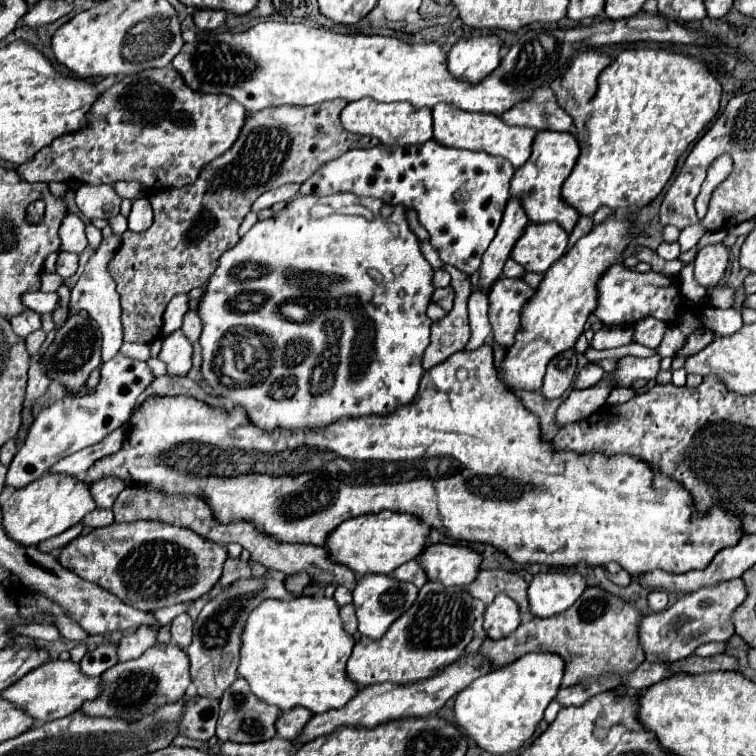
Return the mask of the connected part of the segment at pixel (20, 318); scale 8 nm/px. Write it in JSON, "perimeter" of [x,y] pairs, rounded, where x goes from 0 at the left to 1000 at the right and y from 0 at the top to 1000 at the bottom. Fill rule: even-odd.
{"perimeter":[[[29,411],[29,414],[19,417],[13,422],[13,427],[16,427],[16,435],[21,438],[21,443],[26,443],[26,446],[37,446],[42,438],[56,433],[53,414],[48,414],[48,411]]]}

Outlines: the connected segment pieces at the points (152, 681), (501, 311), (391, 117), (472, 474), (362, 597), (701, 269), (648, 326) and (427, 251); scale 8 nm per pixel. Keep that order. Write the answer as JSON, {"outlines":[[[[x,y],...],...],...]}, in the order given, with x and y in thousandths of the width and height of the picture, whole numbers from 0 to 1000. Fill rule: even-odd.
{"outlines":[[[[209,851],[193,864],[188,864],[183,872],[153,877],[151,882],[146,882],[135,893],[138,909],[132,925],[122,930],[111,930],[108,940],[116,946],[185,951],[185,946],[196,946],[206,935],[238,925],[246,917],[246,909],[251,906],[249,882],[251,882],[249,869],[238,856],[233,856],[230,851]]],[[[672,366],[659,369],[648,382],[646,419],[653,451],[661,459],[675,462],[680,456],[680,446],[688,438],[688,411],[706,388],[709,385],[690,369],[672,369]]],[[[474,131],[455,142],[450,157],[458,173],[495,179],[508,192],[550,192],[571,184],[571,147],[566,142],[550,144],[542,136],[497,136],[495,131]]],[[[638,456],[630,464],[608,464],[598,472],[593,472],[587,480],[571,485],[561,493],[556,504],[556,515],[550,520],[550,528],[524,538],[516,549],[484,549],[471,554],[450,554],[439,562],[431,562],[426,567],[360,567],[347,570],[339,565],[320,538],[307,538],[304,544],[278,538],[267,530],[259,530],[254,525],[201,525],[196,528],[185,541],[175,549],[175,570],[169,573],[169,581],[164,583],[164,591],[153,602],[143,602],[132,610],[127,610],[114,628],[114,639],[122,639],[132,631],[159,631],[167,636],[167,642],[190,642],[201,647],[214,647],[222,652],[241,652],[241,655],[265,655],[275,668],[280,671],[286,687],[291,689],[312,689],[312,687],[328,687],[339,692],[352,708],[360,708],[362,713],[381,716],[381,718],[413,718],[413,721],[429,721],[431,710],[458,687],[484,681],[484,679],[503,679],[508,673],[542,679],[566,692],[569,697],[577,697],[587,708],[598,708],[601,713],[611,716],[635,716],[648,718],[656,726],[664,726],[675,739],[685,745],[722,745],[722,747],[762,747],[767,742],[780,747],[802,747],[807,742],[817,742],[823,753],[828,753],[833,761],[857,758],[865,753],[876,753],[884,758],[910,758],[915,753],[934,753],[944,734],[960,724],[968,724],[976,718],[981,705],[981,689],[966,679],[958,671],[942,671],[937,681],[926,681],[918,671],[918,657],[905,647],[902,639],[892,636],[889,631],[873,628],[870,618],[860,618],[844,604],[836,602],[810,602],[802,604],[796,599],[759,599],[759,597],[735,597],[728,583],[720,583],[714,578],[714,554],[704,549],[690,533],[688,525],[680,522],[667,512],[667,507],[659,501],[653,478],[651,478],[651,459]],[[616,488],[619,499],[614,504],[603,501],[603,491]]],[[[489,758],[481,761],[468,784],[468,800],[471,800],[471,813],[474,813],[474,835],[479,840],[487,840],[492,845],[503,845],[513,829],[519,827],[519,821],[524,821],[534,808],[542,806],[542,800],[550,795],[553,787],[553,776],[545,771],[532,771],[524,769],[516,761],[500,761],[500,758]]],[[[958,321],[929,327],[918,345],[918,361],[923,374],[931,380],[950,377],[950,372],[955,369],[963,353],[963,343],[966,343],[966,335],[958,327]]],[[[849,422],[847,427],[839,430],[839,454],[847,454],[852,459],[868,462],[876,451],[876,443],[881,438],[881,427],[873,427],[868,422]]],[[[561,319],[561,321],[556,321],[556,332],[558,332],[558,337],[561,337],[561,343],[574,353],[574,356],[582,356],[587,348],[582,348],[582,340],[577,337],[577,329],[566,321],[566,319]]]]}

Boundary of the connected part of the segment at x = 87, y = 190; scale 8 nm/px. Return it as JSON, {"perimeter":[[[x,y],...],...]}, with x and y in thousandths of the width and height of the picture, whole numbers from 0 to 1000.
{"perimeter":[[[106,245],[101,250],[101,271],[116,290],[153,287],[159,269],[161,263],[148,245]]]}

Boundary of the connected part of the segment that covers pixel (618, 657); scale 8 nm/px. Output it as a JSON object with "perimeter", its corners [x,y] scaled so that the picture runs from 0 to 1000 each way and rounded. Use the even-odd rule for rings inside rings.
{"perimeter":[[[778,776],[772,787],[767,787],[767,792],[743,813],[733,813],[730,819],[704,819],[688,827],[683,837],[661,848],[643,845],[635,861],[638,866],[646,866],[653,882],[667,882],[704,861],[735,864],[749,874],[743,909],[754,909],[775,896],[788,896],[802,888],[823,893],[839,888],[852,874],[852,858],[841,835],[847,819],[847,808],[839,800],[823,795],[817,787],[810,787],[791,776]]]}

